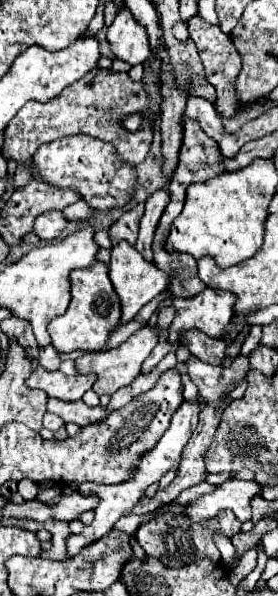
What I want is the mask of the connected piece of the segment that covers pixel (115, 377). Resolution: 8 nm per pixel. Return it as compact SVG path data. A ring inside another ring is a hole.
M163 307L163 309L159 311L159 321L157 321L155 327L147 325L147 327L135 331L125 343L121 343L121 345L115 347L115 349L85 353L83 357L79 357L79 359L75 361L79 373L97 373L97 381L95 381L95 385L93 385L93 391L95 391L97 395L103 395L103 393L113 395L117 389L129 385L129 383L141 373L141 363L149 357L149 353L153 351L153 347L155 347L157 341L159 341L157 329L167 329L167 327L171 325L175 313L177 313L175 307Z

